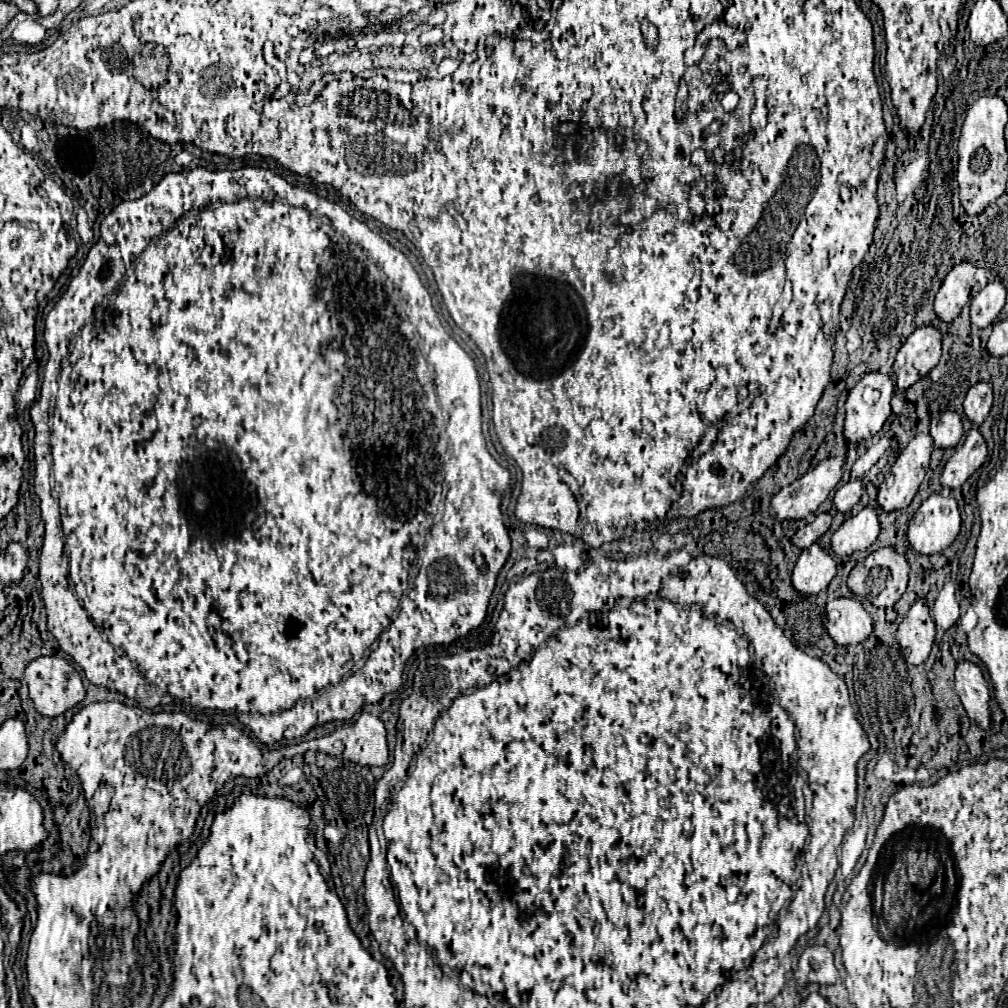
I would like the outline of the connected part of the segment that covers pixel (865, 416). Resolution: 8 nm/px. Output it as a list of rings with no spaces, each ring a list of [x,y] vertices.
[[[868,372],[848,394],[846,400],[846,422],[844,422],[844,436],[850,446],[874,436],[882,430],[884,422],[890,418],[892,408],[890,402],[894,398],[894,380],[884,372]]]

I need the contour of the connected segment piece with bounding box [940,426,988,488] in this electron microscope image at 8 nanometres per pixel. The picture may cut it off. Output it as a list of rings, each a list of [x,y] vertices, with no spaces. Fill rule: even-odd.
[[[974,426],[964,444],[960,448],[956,448],[954,456],[946,462],[944,472],[940,476],[940,482],[944,488],[960,488],[986,460],[988,456],[988,448],[986,442],[982,438],[982,434],[978,432],[978,428]]]

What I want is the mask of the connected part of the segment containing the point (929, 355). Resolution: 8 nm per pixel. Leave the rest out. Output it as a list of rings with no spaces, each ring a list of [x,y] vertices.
[[[928,324],[916,328],[906,344],[898,350],[894,362],[896,388],[906,390],[922,376],[926,376],[940,360],[942,354],[942,332]]]

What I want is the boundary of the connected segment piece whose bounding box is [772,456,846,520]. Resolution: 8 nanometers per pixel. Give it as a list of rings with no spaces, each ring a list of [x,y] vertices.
[[[844,456],[826,458],[816,468],[782,488],[772,498],[774,516],[778,520],[800,520],[814,514],[816,508],[830,496],[844,474]]]

